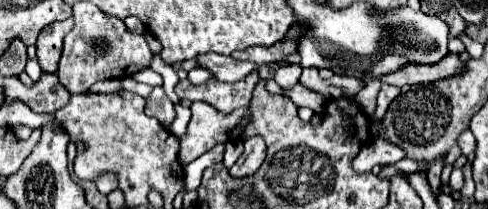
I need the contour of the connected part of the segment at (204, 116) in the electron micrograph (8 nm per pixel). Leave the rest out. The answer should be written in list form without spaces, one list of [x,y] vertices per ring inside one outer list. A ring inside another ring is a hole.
[[[194,101],[188,131],[180,137],[180,163],[188,165],[218,143],[238,141],[244,123],[248,123],[248,107],[224,115],[204,101]]]

